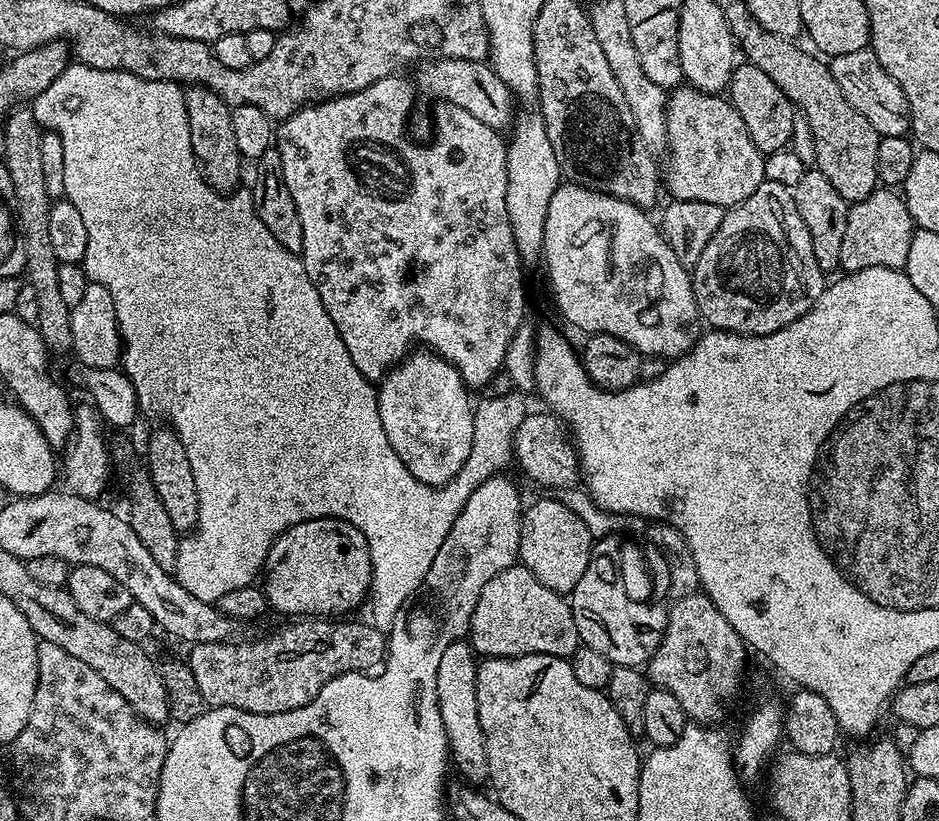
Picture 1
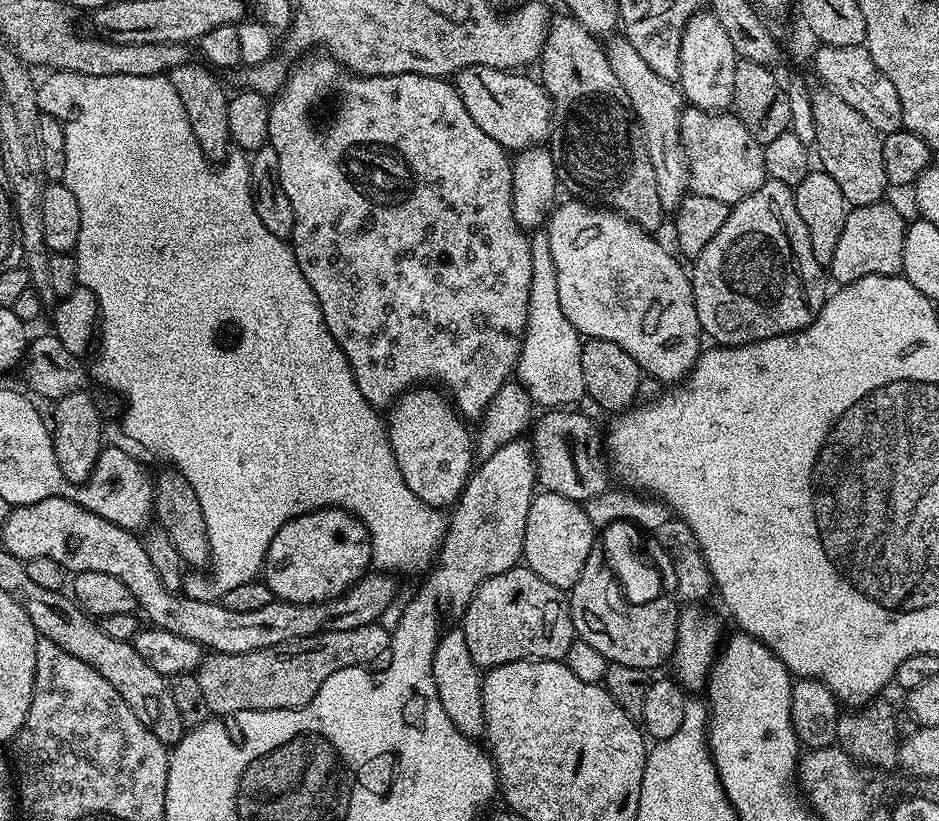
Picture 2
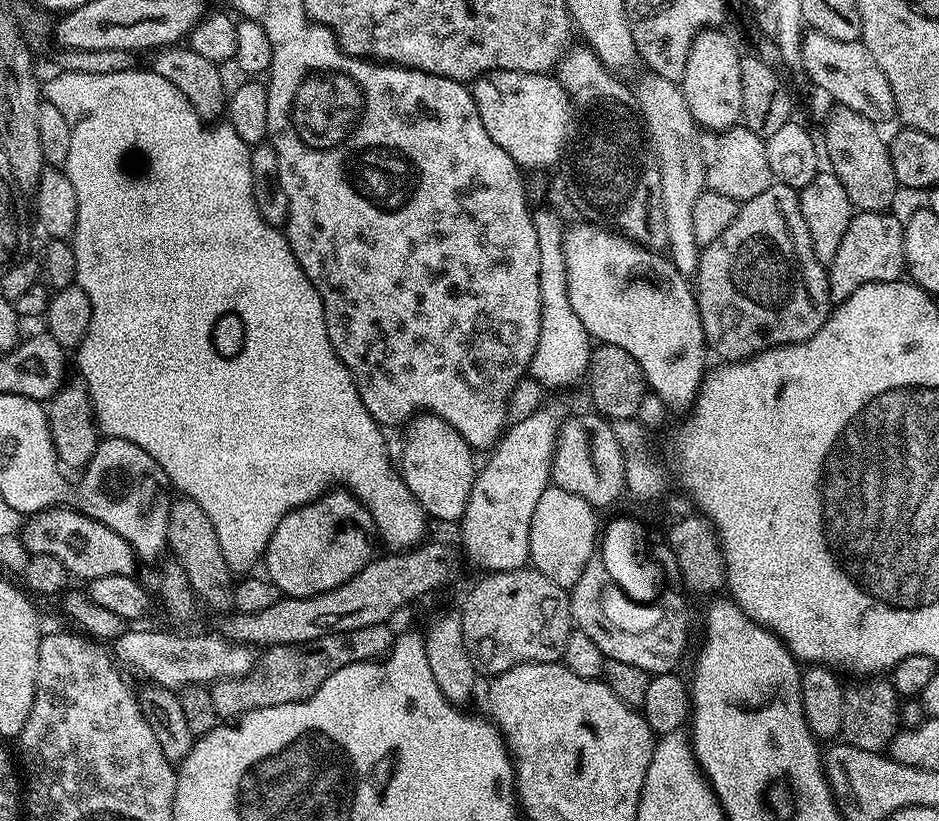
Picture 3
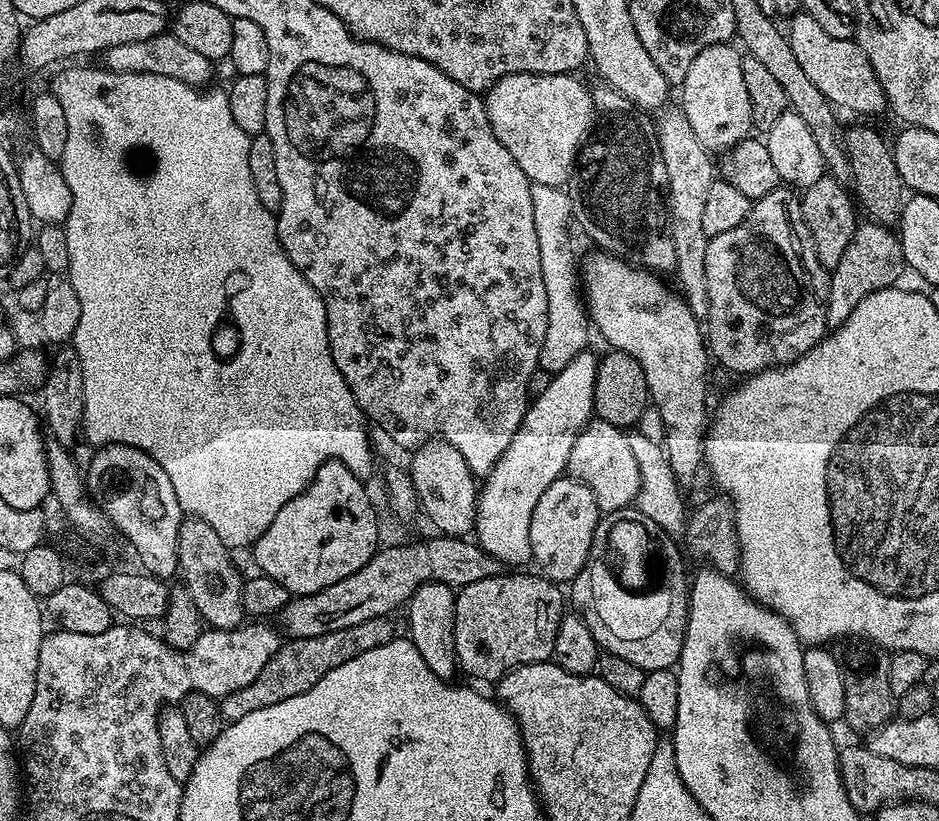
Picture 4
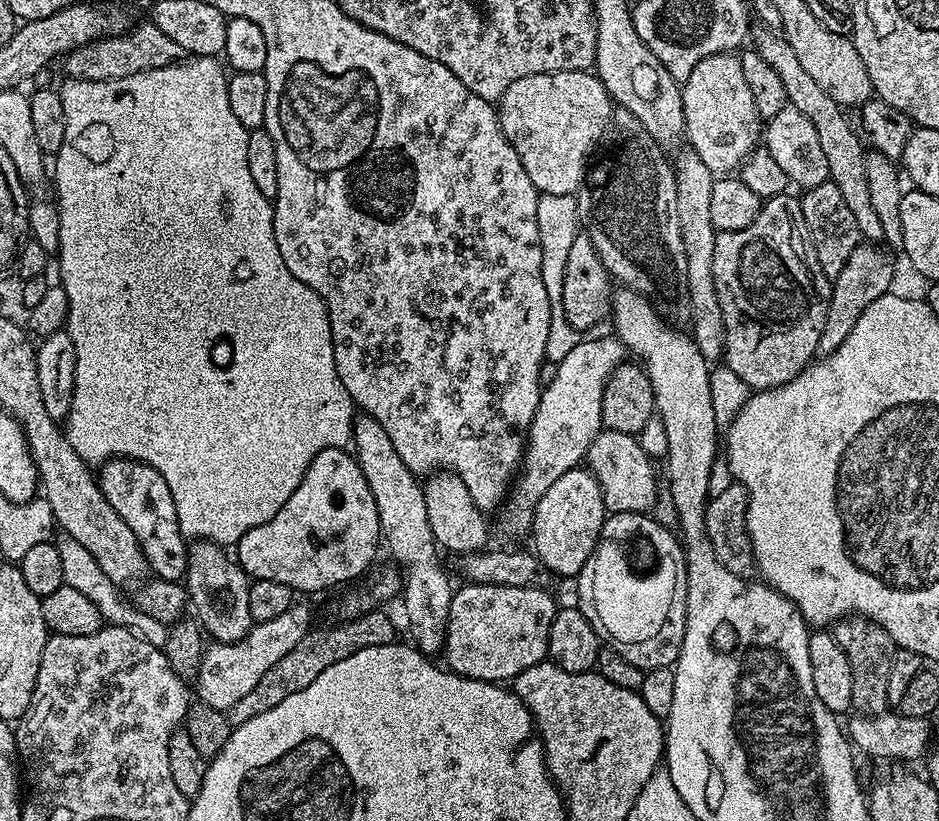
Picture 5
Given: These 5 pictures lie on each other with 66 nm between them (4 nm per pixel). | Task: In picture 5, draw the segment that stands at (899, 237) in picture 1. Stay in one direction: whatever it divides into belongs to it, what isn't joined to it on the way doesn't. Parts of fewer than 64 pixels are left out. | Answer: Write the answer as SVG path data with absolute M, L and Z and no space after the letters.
M861 242L850 254L850 262L846 262L846 267L842 274L838 274L836 280L831 281L832 297L828 303L828 313L826 314L826 326L822 326L822 338L818 338L817 353L821 357L826 357L846 338L850 338L850 330L858 323L858 318L862 318L862 310L870 306L878 298L889 295L892 279L896 276L896 268L892 265L892 260L887 256L889 253L876 242Z

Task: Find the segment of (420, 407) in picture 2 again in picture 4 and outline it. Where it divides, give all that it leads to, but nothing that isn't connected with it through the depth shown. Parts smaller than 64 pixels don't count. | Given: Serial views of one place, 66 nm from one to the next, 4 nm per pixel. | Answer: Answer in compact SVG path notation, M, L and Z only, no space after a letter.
M433 438L411 453L410 475L414 482L416 499L422 512L428 515L437 533L446 536L467 537L476 527L478 480L470 466L450 442Z

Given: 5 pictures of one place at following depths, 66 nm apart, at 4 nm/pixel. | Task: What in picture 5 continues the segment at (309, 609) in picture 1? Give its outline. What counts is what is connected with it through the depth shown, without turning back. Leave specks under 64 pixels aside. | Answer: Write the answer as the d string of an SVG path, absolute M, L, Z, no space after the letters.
M327 448L312 459L302 482L298 482L298 490L286 498L286 506L270 522L262 522L262 526L254 526L254 530L242 534L234 546L234 559L252 580L282 582L282 586L290 586L297 593L320 592L323 588L359 581L373 567L376 547L381 544L378 506L359 462L351 451Z

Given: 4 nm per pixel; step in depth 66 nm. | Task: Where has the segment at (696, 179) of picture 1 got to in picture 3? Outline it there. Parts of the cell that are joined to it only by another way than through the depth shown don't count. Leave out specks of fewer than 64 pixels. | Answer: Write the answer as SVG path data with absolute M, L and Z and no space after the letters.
M746 127L728 128L724 132L705 131L700 138L700 149L705 185L713 192L726 194L726 198L734 198L738 202L758 198L762 190L774 183L764 140Z

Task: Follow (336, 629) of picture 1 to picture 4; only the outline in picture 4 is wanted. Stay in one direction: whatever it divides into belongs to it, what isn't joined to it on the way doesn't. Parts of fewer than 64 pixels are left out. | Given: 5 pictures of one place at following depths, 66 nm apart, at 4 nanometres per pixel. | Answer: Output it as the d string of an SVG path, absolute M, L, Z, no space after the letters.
M386 616L370 618L370 622L362 622L362 626L346 626L346 630L334 630L334 634L289 639L281 643L278 654L274 654L274 658L262 666L262 674L258 674L250 686L242 686L242 690L234 690L234 694L219 701L222 718L226 722L246 718L246 714L254 714L254 710L266 710L266 706L275 706L278 702L286 702L286 698L298 698L298 694L306 694L306 690L322 682L322 678L334 670L334 666L342 666L342 662L350 662L350 658L366 654L366 650L386 646L386 642L394 639L392 622Z

